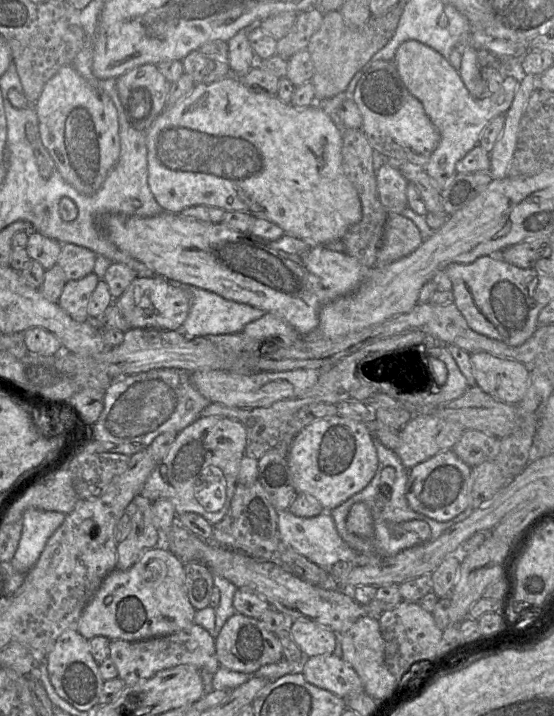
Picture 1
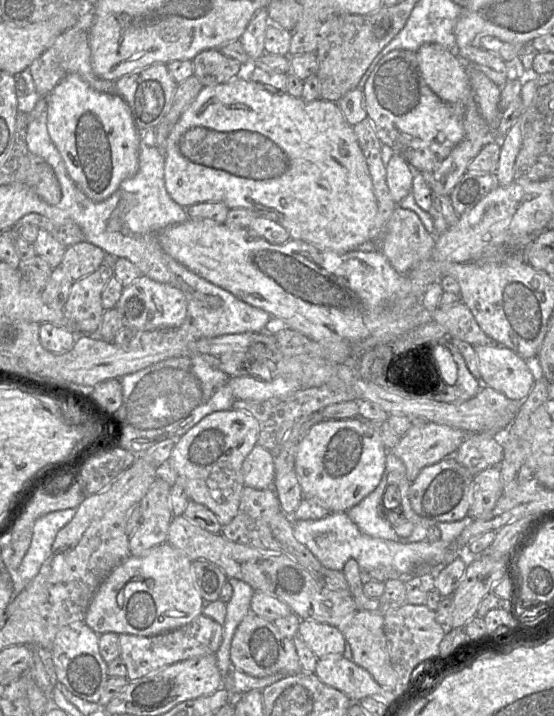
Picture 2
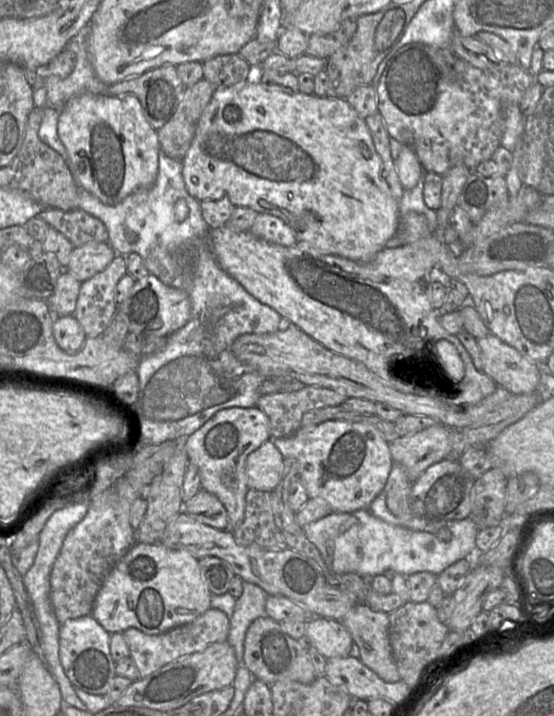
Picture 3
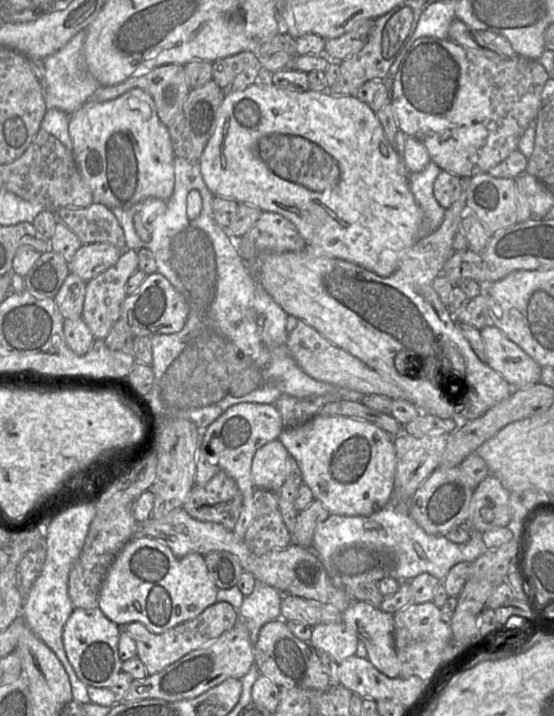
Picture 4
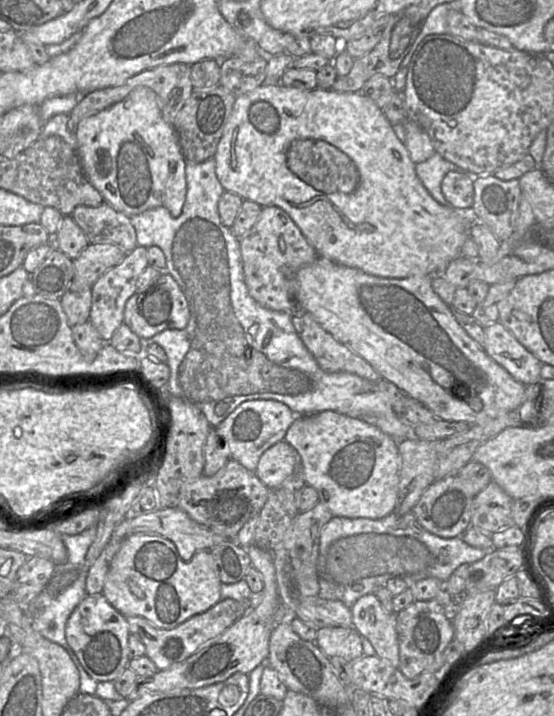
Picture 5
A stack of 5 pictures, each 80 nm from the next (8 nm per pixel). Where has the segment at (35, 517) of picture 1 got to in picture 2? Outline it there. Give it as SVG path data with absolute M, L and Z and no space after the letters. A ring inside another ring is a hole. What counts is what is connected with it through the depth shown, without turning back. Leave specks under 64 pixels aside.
M66 509L48 513L38 518L32 527L30 546L17 569L25 584L28 584L39 572L49 557L57 533L68 524L76 514L76 509Z

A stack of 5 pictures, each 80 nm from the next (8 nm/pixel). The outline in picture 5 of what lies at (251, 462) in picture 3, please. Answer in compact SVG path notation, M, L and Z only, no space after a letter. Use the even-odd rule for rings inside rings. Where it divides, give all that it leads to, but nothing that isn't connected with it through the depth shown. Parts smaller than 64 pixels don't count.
M279 441L261 455L255 474L270 490L278 490L293 472L297 454L289 443Z

